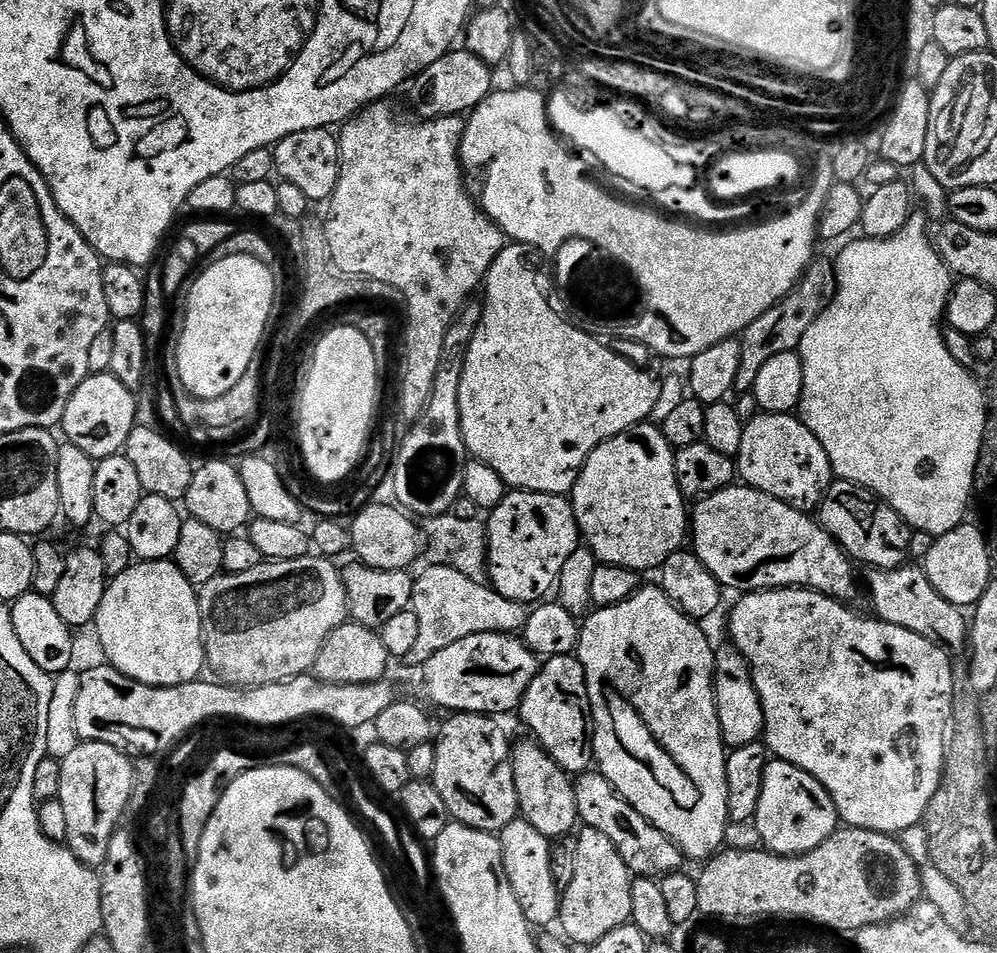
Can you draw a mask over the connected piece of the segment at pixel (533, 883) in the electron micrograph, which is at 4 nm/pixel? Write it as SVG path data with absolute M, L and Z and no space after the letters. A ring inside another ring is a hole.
M522 818L510 822L510 826L503 828L498 835L506 878L514 890L514 898L518 898L518 906L522 906L522 914L526 914L526 922L536 930L551 929L548 927L551 924L553 927L560 918L562 891L555 885L550 870L552 844L549 837L538 834L538 830Z

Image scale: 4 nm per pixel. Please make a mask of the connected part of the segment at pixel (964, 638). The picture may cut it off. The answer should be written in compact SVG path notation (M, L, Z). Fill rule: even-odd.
M903 566L900 568L882 568L871 573L868 584L872 587L872 608L879 619L900 624L906 630L914 630L914 634L922 634L930 642L949 654L957 654L969 647L970 620L965 609L954 606L930 586L930 578L926 578L923 567Z

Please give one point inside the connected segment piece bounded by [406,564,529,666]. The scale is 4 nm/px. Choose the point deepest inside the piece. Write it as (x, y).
(449, 606)

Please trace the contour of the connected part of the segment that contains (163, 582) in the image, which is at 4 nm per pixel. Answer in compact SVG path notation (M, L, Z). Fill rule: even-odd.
M172 560L136 562L122 574L111 577L94 621L95 628L96 636L108 655L107 663L131 680L155 688L169 688L201 679L203 672L200 671L205 671L200 597L194 585L184 577L180 567Z

